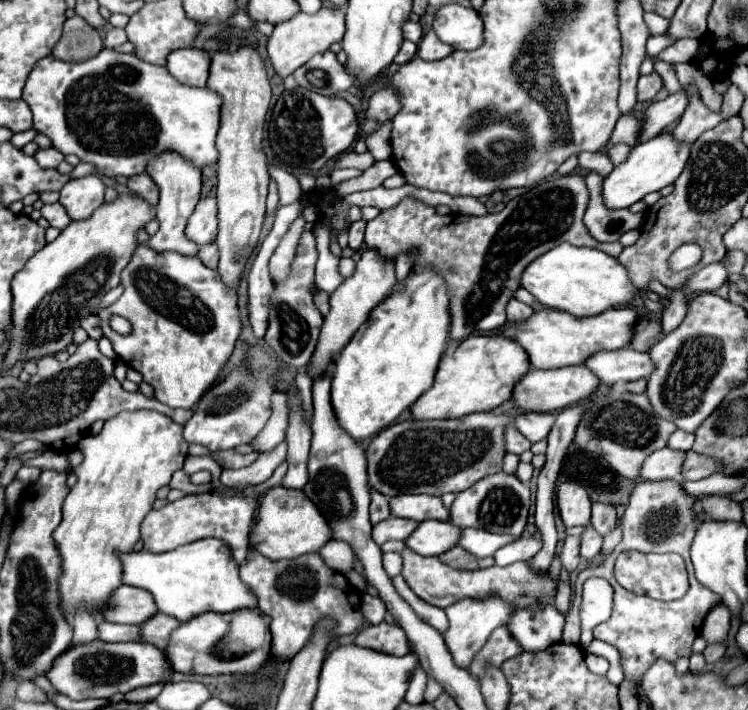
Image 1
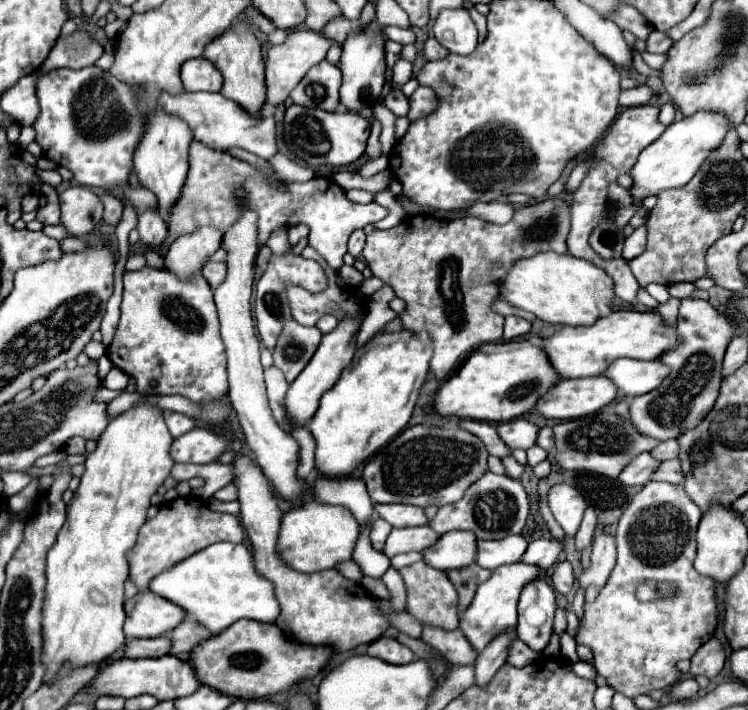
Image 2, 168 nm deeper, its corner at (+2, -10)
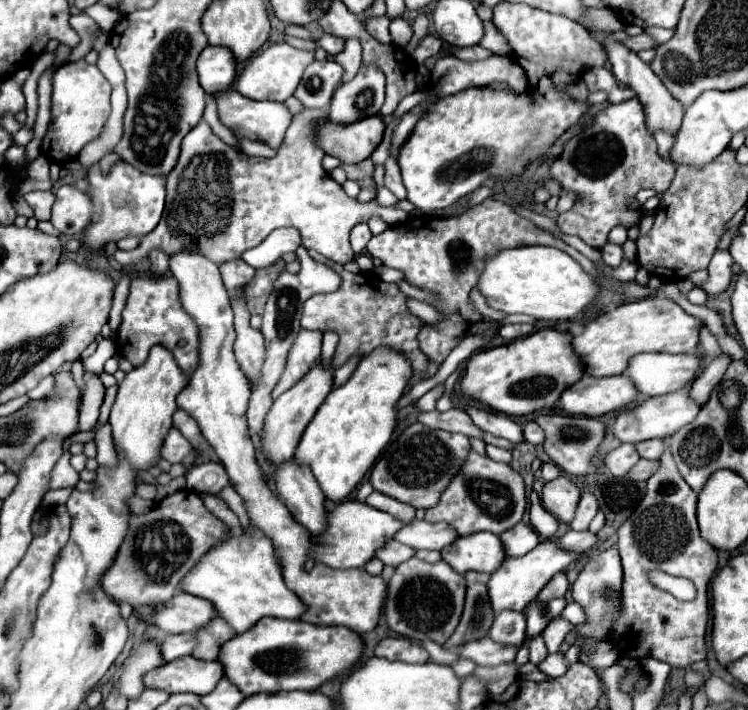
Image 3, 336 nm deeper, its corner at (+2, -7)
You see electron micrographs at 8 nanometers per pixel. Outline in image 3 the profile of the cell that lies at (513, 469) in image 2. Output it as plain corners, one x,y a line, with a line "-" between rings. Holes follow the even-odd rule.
486,445
486,455
488,455
490,459
494,459
494,461
502,461
502,463
510,463
510,459
512,459
510,451
500,449
500,447
494,447
494,445

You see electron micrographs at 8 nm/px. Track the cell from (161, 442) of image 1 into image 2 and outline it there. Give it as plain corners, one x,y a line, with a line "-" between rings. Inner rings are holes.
138,404
138,406
134,406
134,408
126,410
126,412
122,412
118,418
114,418
114,420
110,422
110,426
104,430
104,434
100,436
96,450
86,456
86,464
84,464
86,470
84,470
84,474
82,474
82,478
80,478
80,486
78,486
78,490
74,492
72,502
70,502
68,508
66,508
66,522
64,522
62,530
58,532
56,544
54,544
54,546
50,548
50,552
48,552
48,570
46,570
48,584
46,584
44,620
42,620
42,636
44,636
44,654
42,654
42,658
44,658
46,666
48,666
48,670
46,670
46,682
50,682
52,678
56,678
56,672
58,672
58,668
62,666
64,660
72,662
72,666
102,662
102,660
110,658
110,656
122,646
122,642
126,640
126,636
124,636
124,632
122,632
122,624
124,624
124,618
126,618
126,614
124,614
124,582
126,582
126,578
128,578
128,574
130,574
130,564
128,564
126,554
132,550
132,546
136,546
136,534
138,534
138,528
146,522
146,512
148,512
148,508
150,508
150,498
158,492
158,488
164,484
164,480
166,480
166,478
170,476
170,472
172,472
172,466
174,466
174,460
172,460
172,456
170,456
172,442
174,442
174,438
172,438
172,434
170,434
168,428
166,428
160,410
158,410
158,408
152,408
152,406
148,406
148,404

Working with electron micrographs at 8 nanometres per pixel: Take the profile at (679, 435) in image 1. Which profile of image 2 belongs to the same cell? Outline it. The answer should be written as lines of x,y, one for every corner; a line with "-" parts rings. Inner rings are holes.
666,440
666,442
660,442
660,444
652,450
652,454
654,454
654,458
658,458
660,462
670,460
670,458
678,458
678,454
680,454
678,440

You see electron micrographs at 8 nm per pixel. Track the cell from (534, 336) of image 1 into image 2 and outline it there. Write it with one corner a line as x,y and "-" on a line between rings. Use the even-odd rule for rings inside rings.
610,312
604,318
598,318
594,326
570,328
564,326
554,336
542,340
542,350
550,358
554,370
558,370
560,378
584,378
584,376
600,376
604,368
616,358
636,358
636,360
656,360
658,354
676,346
674,328
662,326
662,318
658,312

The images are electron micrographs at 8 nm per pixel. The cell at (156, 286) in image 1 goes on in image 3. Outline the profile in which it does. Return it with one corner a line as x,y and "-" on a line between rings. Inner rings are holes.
136,277
130,283
130,295
122,311
122,325
118,329
116,351
138,367
146,361
146,355
154,343
162,343
174,351
182,371
192,375
198,365
198,327
184,313
178,303
178,281
174,277

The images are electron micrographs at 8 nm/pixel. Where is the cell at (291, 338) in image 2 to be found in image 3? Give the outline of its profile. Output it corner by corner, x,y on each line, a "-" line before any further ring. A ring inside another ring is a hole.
306,329
298,333
298,339
288,355
286,371
278,387
274,387
272,391
272,399
294,387
306,375
306,371
310,371
310,367
316,367
320,363
320,345
322,345
322,333
306,331

